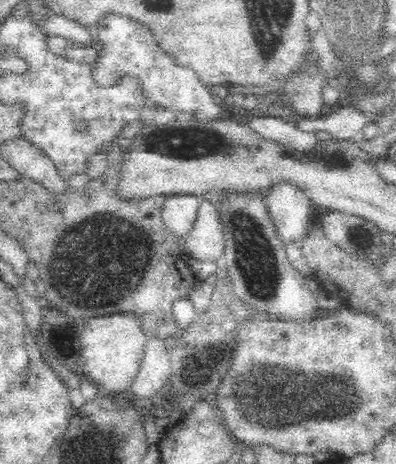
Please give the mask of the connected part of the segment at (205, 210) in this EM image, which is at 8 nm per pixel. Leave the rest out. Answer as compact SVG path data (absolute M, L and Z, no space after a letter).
M201 201L195 228L181 239L181 243L183 251L191 252L199 262L213 262L223 254L223 237L215 203Z

